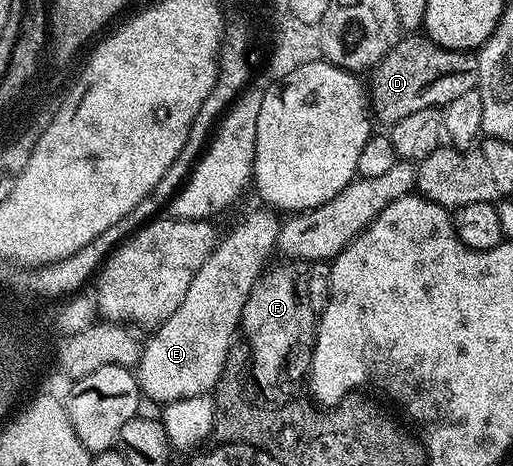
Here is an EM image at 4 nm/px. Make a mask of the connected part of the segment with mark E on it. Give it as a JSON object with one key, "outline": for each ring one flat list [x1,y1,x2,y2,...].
{"outline":[[262,210,249,212,224,239,222,236,216,242,205,265,201,265,193,281,189,281,189,289,181,305,177,305,177,313,173,313,173,317,166,319,160,327,154,328,152,335,155,336,146,340,137,364,139,389,146,398,148,395,158,405,166,405,178,399,197,399,214,392,222,366,225,365,225,355,240,330,245,301,268,266,267,257,279,242,280,216,274,210]]}

